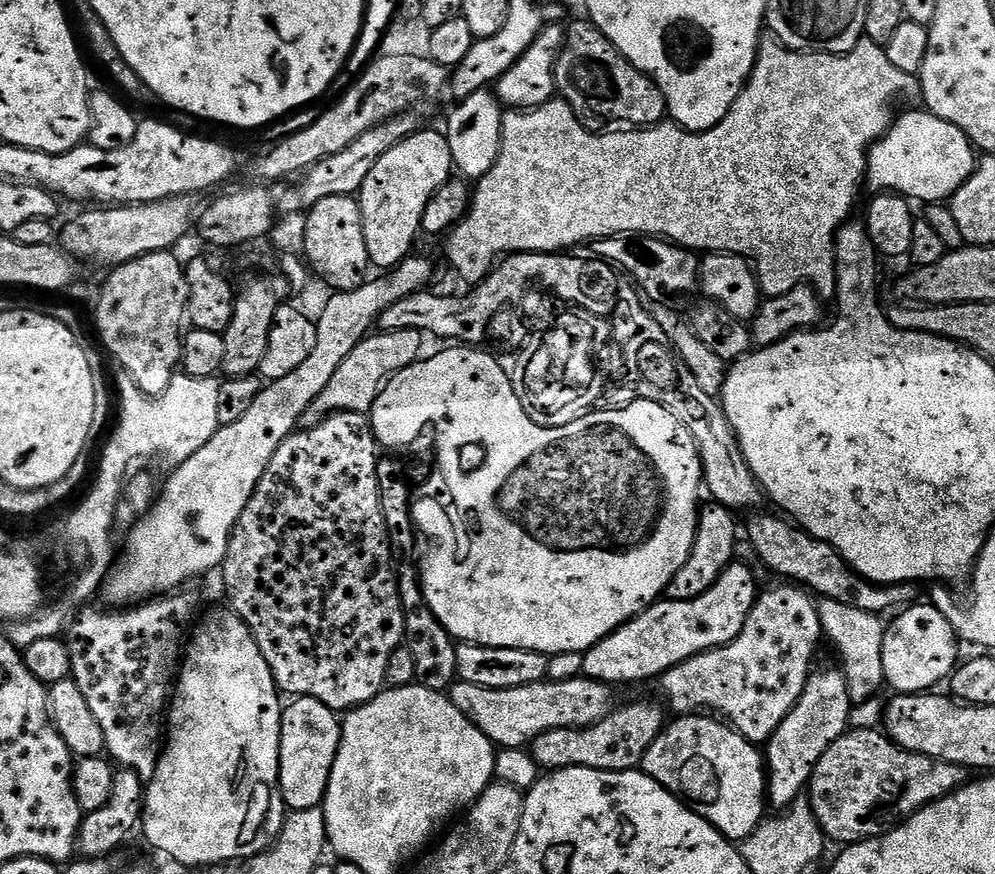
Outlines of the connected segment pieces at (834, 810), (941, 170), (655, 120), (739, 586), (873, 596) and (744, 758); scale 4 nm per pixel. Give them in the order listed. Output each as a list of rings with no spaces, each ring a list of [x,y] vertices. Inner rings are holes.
[[[852,728],[833,742],[830,750],[826,750],[826,754],[822,754],[822,758],[816,763],[806,789],[806,798],[812,804],[814,818],[818,818],[818,826],[824,831],[825,837],[829,841],[837,840],[840,846],[847,846],[884,836],[932,801],[940,800],[964,787],[964,776],[965,769],[956,764],[931,760],[929,756],[896,747],[895,742],[889,740],[883,731],[876,728]]]
[[[919,110],[906,116],[897,115],[892,127],[872,145],[868,152],[867,187],[880,194],[895,194],[909,201],[924,200],[925,205],[947,201],[972,176],[978,163],[978,152],[967,134],[958,126],[935,116],[933,112]]]
[[[591,22],[567,25],[564,49],[556,59],[556,90],[581,117],[617,120],[620,126],[655,126],[665,119],[660,87],[632,65]]]
[[[734,562],[721,574],[718,582],[706,594],[702,594],[698,598],[693,600],[661,598],[655,601],[649,608],[639,612],[634,619],[627,620],[620,628],[615,628],[609,636],[602,638],[584,653],[583,675],[587,679],[597,680],[609,686],[640,684],[643,680],[654,679],[655,676],[656,679],[663,677],[664,673],[669,672],[674,666],[703,652],[708,652],[711,648],[721,648],[734,642],[734,638],[738,638],[742,634],[742,630],[746,626],[746,618],[758,599],[756,576],[751,571],[753,569],[749,565]]]
[[[760,514],[749,515],[752,517],[748,520],[746,539],[753,544],[757,561],[764,563],[770,571],[785,576],[788,579],[785,581],[803,586],[817,597],[833,599],[834,602],[842,602],[845,606],[877,614],[885,614],[884,612],[890,611],[891,608],[903,610],[917,603],[915,583],[872,584],[869,580],[863,580],[829,544],[814,538],[803,528],[793,526],[779,515],[756,515]]]
[[[693,714],[671,721],[646,750],[642,770],[730,841],[744,841],[765,819],[766,760],[761,749],[711,715]]]

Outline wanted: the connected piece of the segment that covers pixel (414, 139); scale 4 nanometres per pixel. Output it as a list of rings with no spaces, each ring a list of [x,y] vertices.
[[[418,131],[378,158],[358,193],[368,259],[375,267],[377,264],[380,270],[391,270],[410,255],[416,235],[422,232],[427,203],[453,176],[448,137],[443,131]]]

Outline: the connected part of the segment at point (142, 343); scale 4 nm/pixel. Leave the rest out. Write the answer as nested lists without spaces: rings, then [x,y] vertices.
[[[172,250],[146,254],[111,269],[96,304],[96,328],[109,354],[147,396],[162,395],[180,368],[182,329],[188,311],[188,273],[176,254]]]

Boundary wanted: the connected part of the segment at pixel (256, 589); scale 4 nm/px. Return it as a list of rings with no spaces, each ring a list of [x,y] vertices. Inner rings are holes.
[[[338,412],[319,424],[304,426],[293,432],[284,439],[282,446],[278,446],[274,458],[270,458],[266,474],[262,474],[246,510],[242,510],[242,518],[238,518],[234,526],[222,565],[224,588],[228,591],[229,602],[232,603],[229,604],[231,611],[242,618],[254,642],[258,642],[258,650],[262,650],[266,666],[270,666],[277,689],[284,694],[289,692],[289,697],[292,698],[314,698],[337,714],[360,708],[384,691],[386,662],[390,662],[390,654],[394,654],[394,650],[398,650],[404,644],[404,611],[400,601],[396,565],[393,564],[392,540],[383,512],[382,487],[378,478],[380,467],[377,459],[378,441],[372,434],[369,417],[359,412]]]

